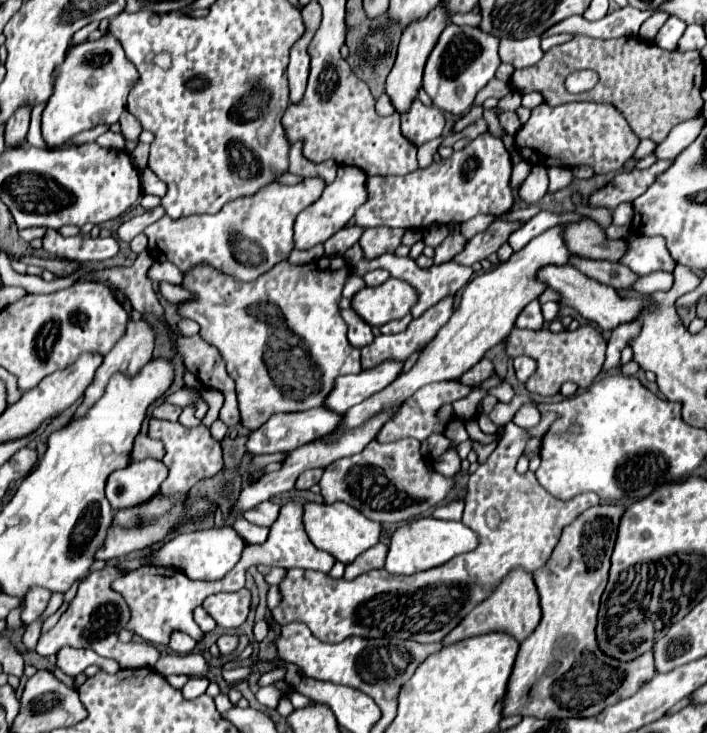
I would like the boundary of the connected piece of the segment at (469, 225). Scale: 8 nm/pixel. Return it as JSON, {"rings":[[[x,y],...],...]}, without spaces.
{"rings":[[[479,214],[476,217],[473,217],[472,219],[461,224],[461,233],[467,240],[469,240],[474,237],[477,233],[485,231],[488,226],[496,220],[497,216],[489,215],[488,223],[488,219],[485,218],[483,214]]]}

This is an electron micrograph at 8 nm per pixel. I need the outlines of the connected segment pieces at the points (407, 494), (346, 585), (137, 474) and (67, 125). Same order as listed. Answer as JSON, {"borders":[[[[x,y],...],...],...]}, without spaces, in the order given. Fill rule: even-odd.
{"borders":[[[[374,439],[362,453],[330,463],[324,469],[320,487],[326,503],[344,501],[372,521],[400,523],[442,503],[454,487],[454,480],[428,469],[418,439],[402,439],[394,443],[378,443]]],[[[514,421],[506,423],[506,433],[498,441],[496,451],[482,463],[468,479],[468,495],[464,509],[464,525],[468,525],[478,535],[478,547],[470,553],[458,555],[440,567],[432,567],[428,571],[420,571],[416,575],[392,575],[386,569],[372,569],[358,575],[352,581],[332,579],[326,573],[310,571],[310,569],[290,569],[286,579],[280,583],[284,601],[280,607],[272,609],[274,619],[280,625],[302,621],[308,625],[314,637],[324,643],[340,643],[346,637],[396,637],[396,639],[412,639],[418,643],[438,643],[442,641],[476,605],[480,605],[490,593],[502,583],[502,579],[516,567],[522,567],[526,573],[534,573],[544,567],[548,557],[552,555],[562,527],[572,523],[578,515],[582,515],[592,505],[600,503],[600,497],[594,493],[578,495],[570,501],[560,501],[550,495],[540,483],[536,475],[518,475],[514,465],[516,459],[523,455],[527,442],[530,440],[528,429],[518,427]]],[[[158,459],[132,461],[126,469],[118,469],[108,477],[106,497],[114,511],[120,507],[132,507],[134,503],[150,499],[160,489],[166,475],[168,469]]],[[[114,35],[72,45],[66,51],[64,63],[60,63],[54,71],[54,91],[42,113],[42,137],[48,149],[66,145],[72,137],[96,125],[116,123],[126,107],[126,97],[136,79],[138,71]]]]}

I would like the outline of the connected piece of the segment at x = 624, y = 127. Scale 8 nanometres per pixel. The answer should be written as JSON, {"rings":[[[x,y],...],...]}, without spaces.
{"rings":[[[542,103],[532,109],[530,119],[516,133],[516,149],[530,165],[568,169],[588,165],[596,173],[620,171],[638,145],[640,139],[632,133],[626,119],[612,105],[600,103],[566,103],[562,107]]]}

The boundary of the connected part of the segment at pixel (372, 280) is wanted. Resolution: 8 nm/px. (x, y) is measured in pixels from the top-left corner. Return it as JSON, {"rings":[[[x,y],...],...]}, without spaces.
{"rings":[[[376,269],[376,271],[366,273],[366,275],[364,275],[364,281],[366,281],[366,285],[374,287],[374,285],[382,285],[388,277],[390,277],[390,273],[388,273],[386,269]]]}

